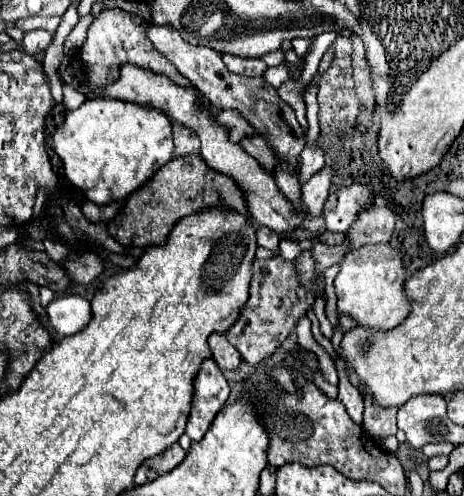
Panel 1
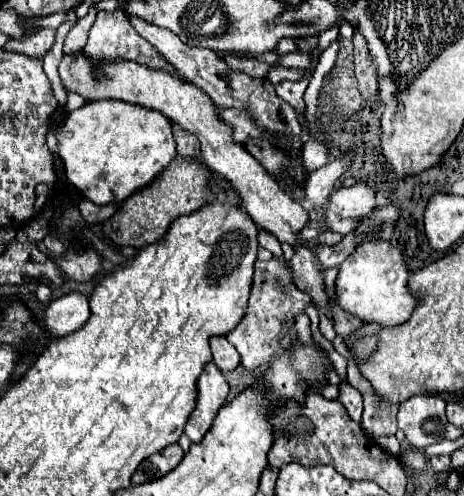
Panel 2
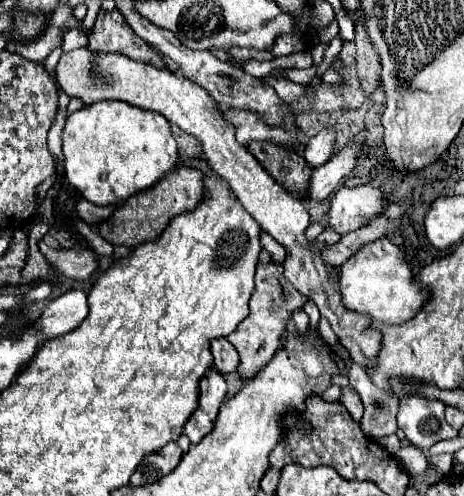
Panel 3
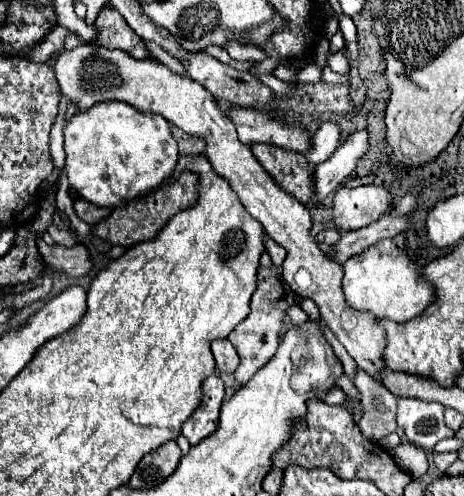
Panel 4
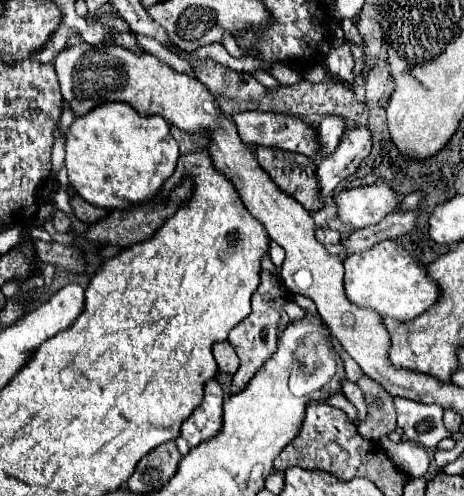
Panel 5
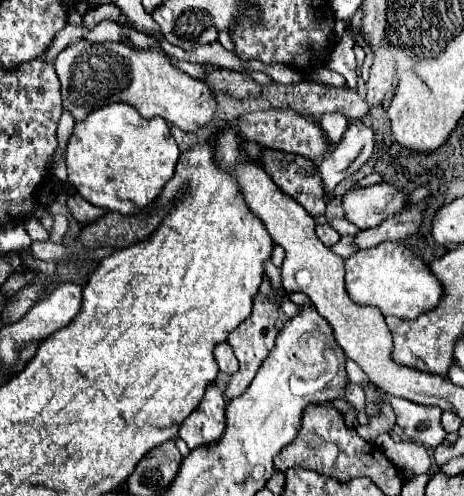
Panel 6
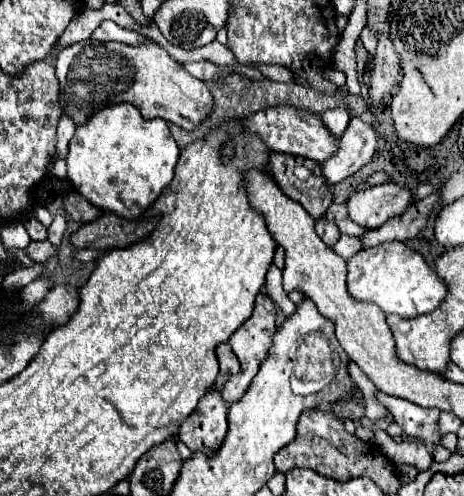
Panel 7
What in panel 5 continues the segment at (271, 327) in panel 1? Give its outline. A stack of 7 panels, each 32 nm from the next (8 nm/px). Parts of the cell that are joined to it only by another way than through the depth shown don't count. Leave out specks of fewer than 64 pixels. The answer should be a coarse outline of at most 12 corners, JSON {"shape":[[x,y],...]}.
{"shape":[[268,270],[252,296],[252,314],[228,336],[242,390],[276,352],[280,308],[290,290]]}

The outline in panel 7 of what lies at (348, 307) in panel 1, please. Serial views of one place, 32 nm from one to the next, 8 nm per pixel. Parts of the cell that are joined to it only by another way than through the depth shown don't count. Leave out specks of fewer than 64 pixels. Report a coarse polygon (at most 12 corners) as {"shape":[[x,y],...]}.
{"shape":[[404,242],[360,250],[348,292],[384,314],[416,318],[444,282]]}

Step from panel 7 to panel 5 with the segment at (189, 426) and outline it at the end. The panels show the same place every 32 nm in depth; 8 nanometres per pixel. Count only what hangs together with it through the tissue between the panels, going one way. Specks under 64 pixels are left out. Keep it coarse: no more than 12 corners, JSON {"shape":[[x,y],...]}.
{"shape":[[204,384],[202,404],[182,424],[190,446],[216,436],[222,424],[222,384]]}

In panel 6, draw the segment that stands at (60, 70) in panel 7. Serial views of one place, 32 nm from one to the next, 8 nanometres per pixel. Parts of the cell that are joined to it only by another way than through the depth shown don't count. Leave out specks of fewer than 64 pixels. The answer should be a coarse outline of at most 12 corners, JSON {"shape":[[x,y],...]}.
{"shape":[[80,40],[54,60],[76,120],[126,102],[180,130],[216,98],[156,50]]}

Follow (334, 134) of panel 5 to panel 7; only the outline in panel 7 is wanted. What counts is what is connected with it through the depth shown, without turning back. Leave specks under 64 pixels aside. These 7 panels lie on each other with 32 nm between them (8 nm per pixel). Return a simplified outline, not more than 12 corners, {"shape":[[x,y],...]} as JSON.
{"shape":[[344,106],[322,114],[322,122],[334,138],[348,128]]}

